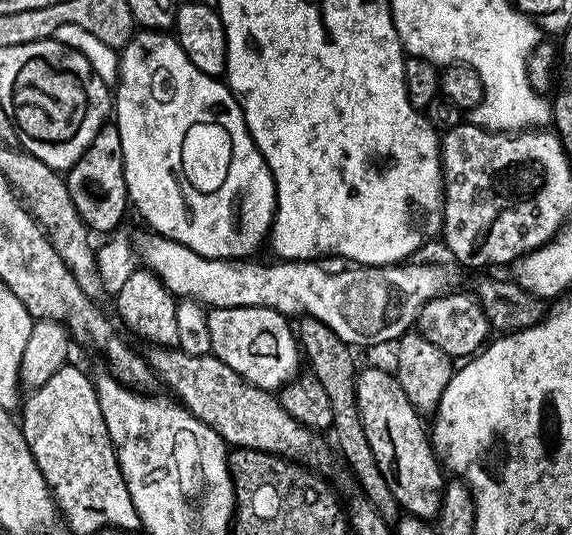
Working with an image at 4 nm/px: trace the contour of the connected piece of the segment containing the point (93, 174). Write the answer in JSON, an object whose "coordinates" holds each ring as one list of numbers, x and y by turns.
{"coordinates":[[117,124,103,125,96,139,92,139,88,151,84,151,80,159,76,159,71,169,65,170,64,176,68,195,72,195,72,203,80,219,86,224,86,228,95,234,113,234,121,226,118,224,125,219,126,209,128,210,126,180,124,179,124,147,120,143]]}

